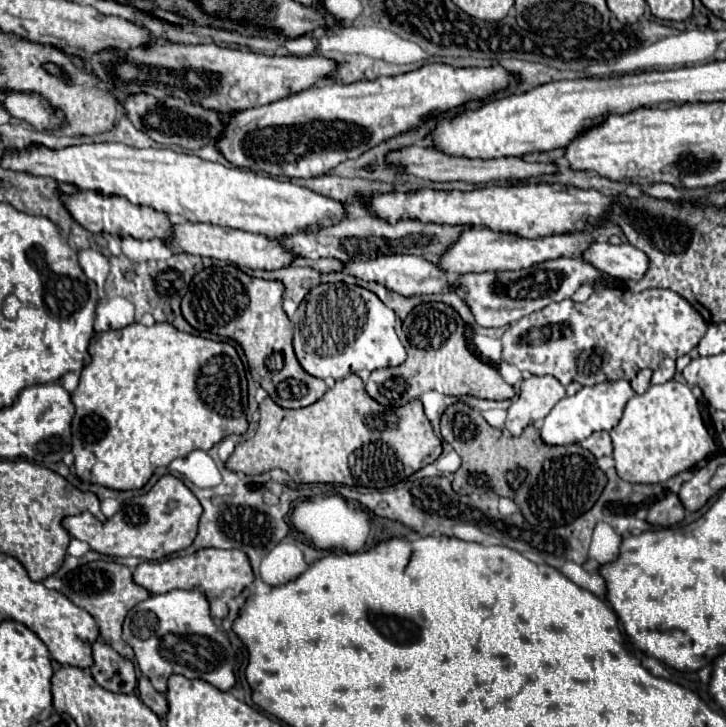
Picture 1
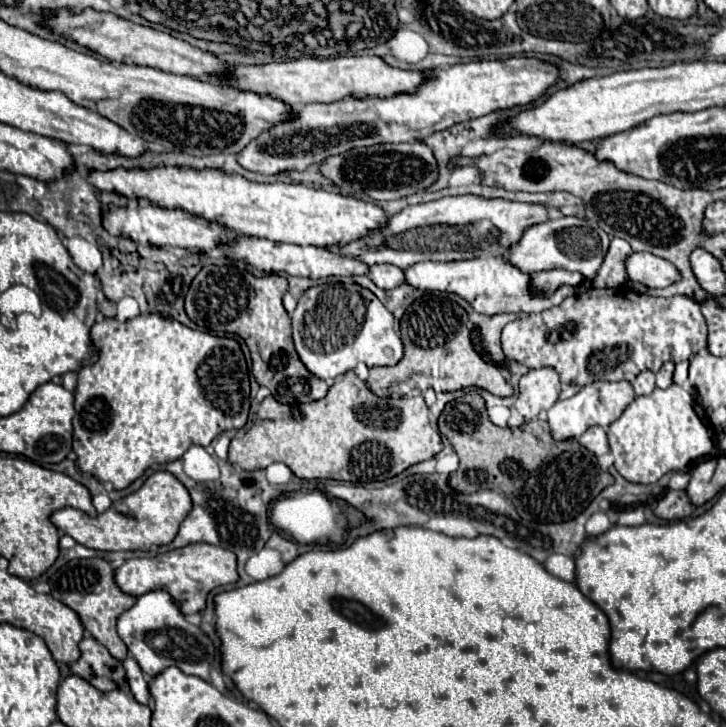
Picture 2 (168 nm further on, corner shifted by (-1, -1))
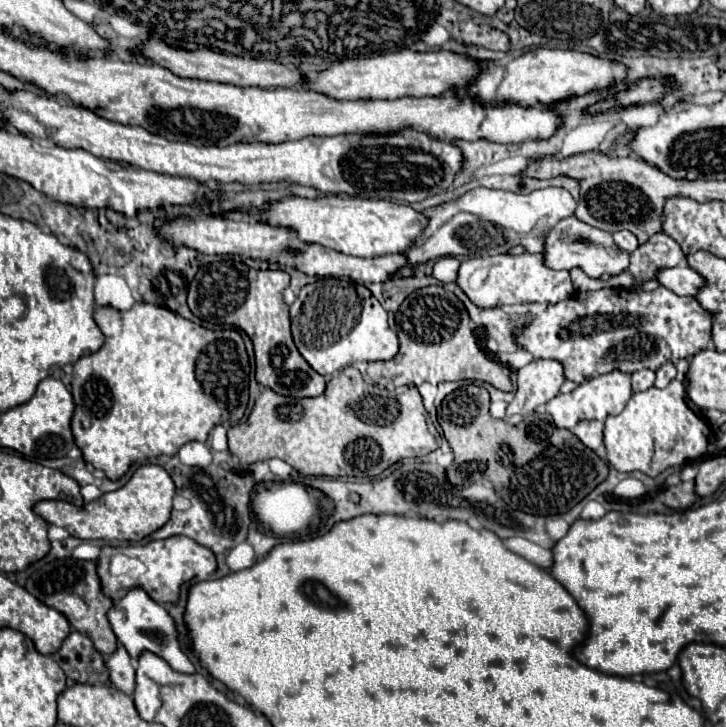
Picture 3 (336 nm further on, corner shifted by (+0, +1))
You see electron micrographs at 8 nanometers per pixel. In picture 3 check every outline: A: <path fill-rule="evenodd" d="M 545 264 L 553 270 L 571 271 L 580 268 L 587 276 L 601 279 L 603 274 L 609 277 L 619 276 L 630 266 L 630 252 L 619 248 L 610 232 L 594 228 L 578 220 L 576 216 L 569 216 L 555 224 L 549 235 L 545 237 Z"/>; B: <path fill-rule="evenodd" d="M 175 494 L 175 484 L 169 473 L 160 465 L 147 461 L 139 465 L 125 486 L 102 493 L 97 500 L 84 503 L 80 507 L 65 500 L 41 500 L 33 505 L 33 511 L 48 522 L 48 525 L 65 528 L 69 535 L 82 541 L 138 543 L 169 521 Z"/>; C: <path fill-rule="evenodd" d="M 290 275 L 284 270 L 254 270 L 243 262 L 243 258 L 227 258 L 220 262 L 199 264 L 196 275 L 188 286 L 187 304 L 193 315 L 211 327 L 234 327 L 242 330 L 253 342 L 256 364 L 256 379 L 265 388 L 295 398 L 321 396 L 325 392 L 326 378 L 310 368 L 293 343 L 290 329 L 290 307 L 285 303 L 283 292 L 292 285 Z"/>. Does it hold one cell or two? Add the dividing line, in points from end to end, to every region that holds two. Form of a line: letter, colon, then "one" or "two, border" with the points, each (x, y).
A: one
B: one
C: one

